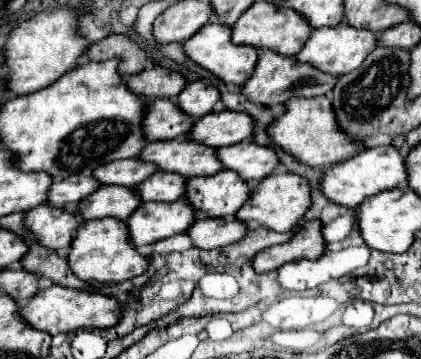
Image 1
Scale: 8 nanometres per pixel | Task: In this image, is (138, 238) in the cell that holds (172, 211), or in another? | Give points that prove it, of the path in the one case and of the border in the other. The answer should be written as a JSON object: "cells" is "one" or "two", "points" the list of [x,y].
{"cells":"one","points":[[159,232]]}

